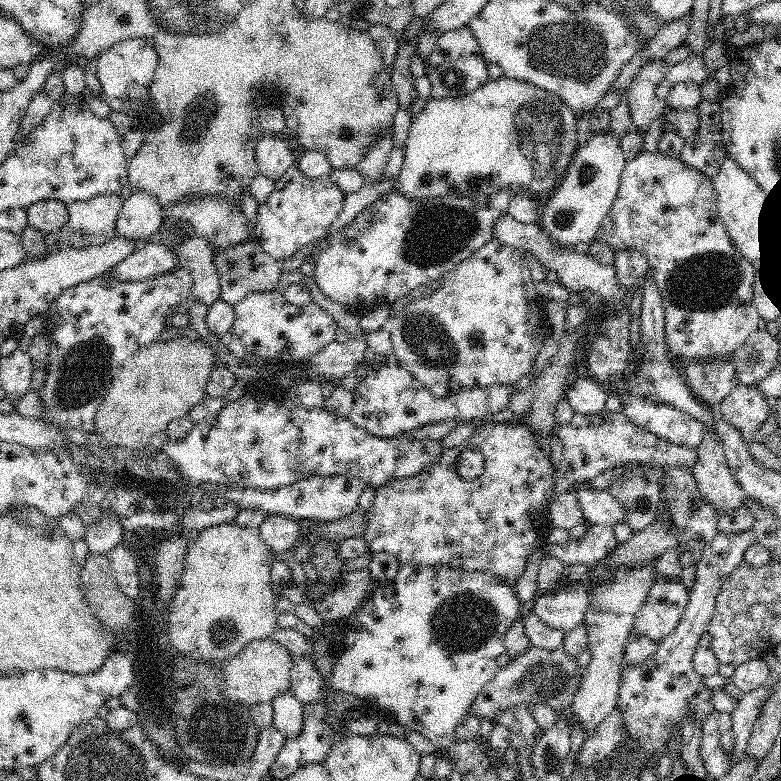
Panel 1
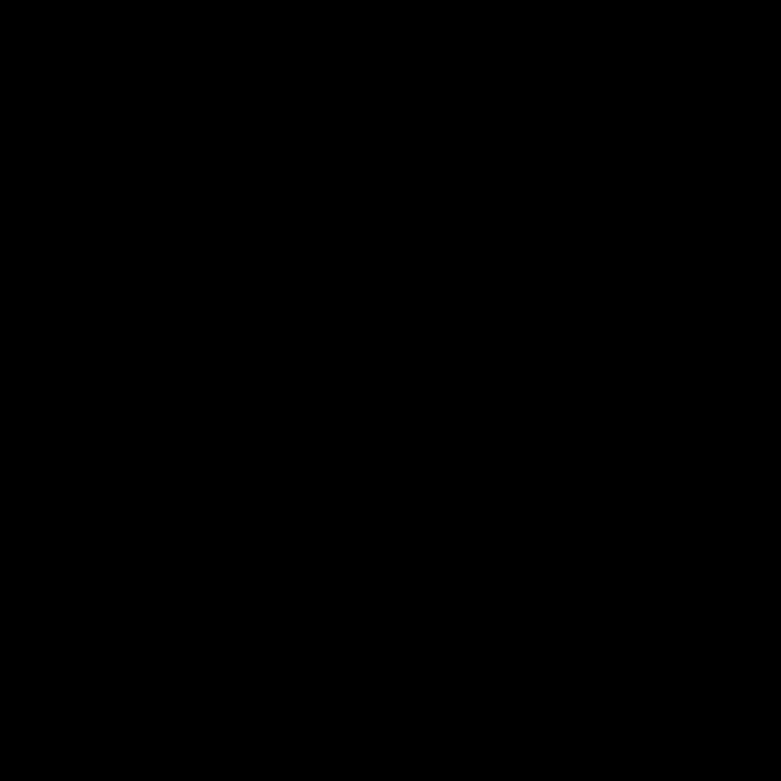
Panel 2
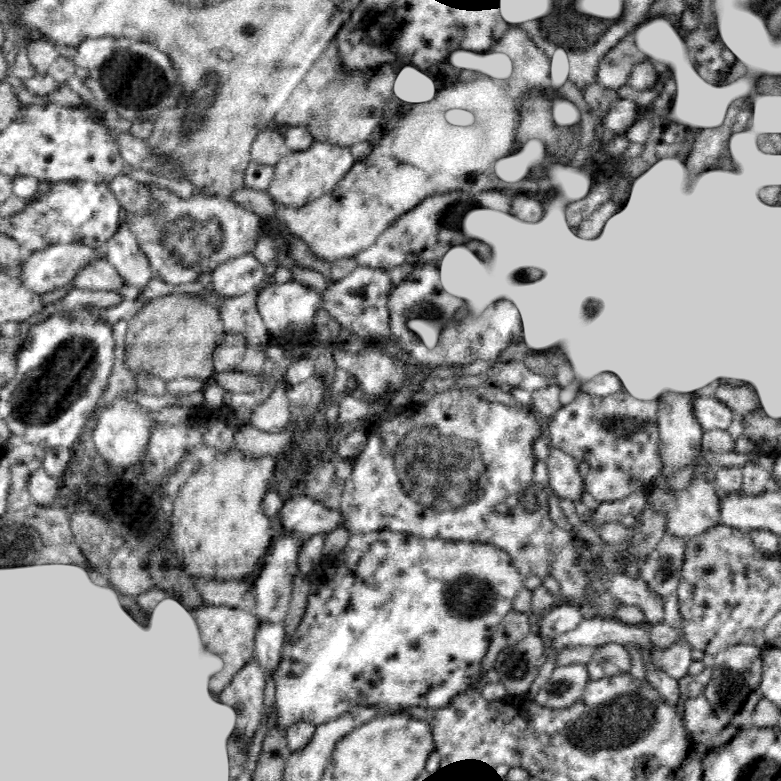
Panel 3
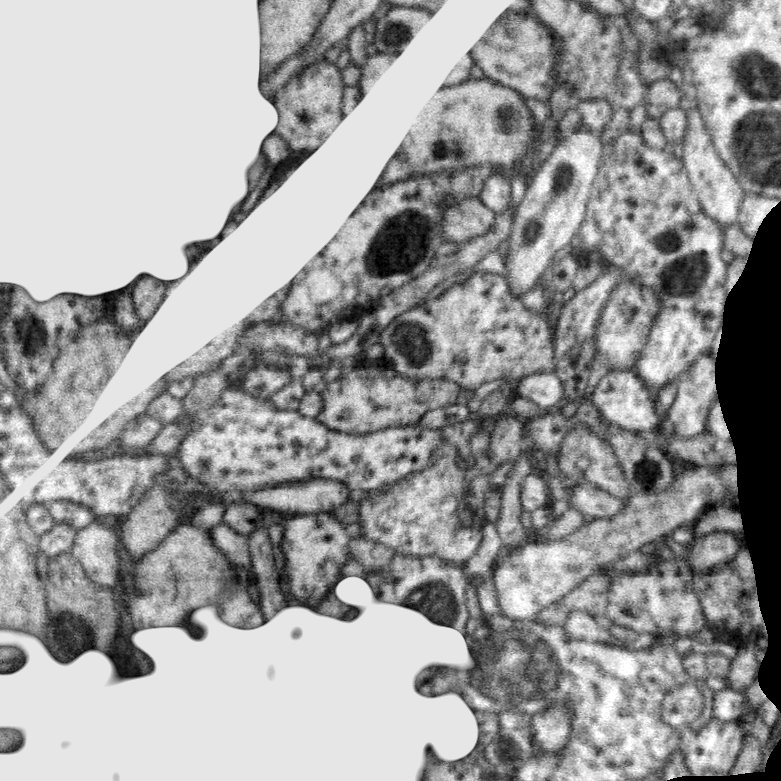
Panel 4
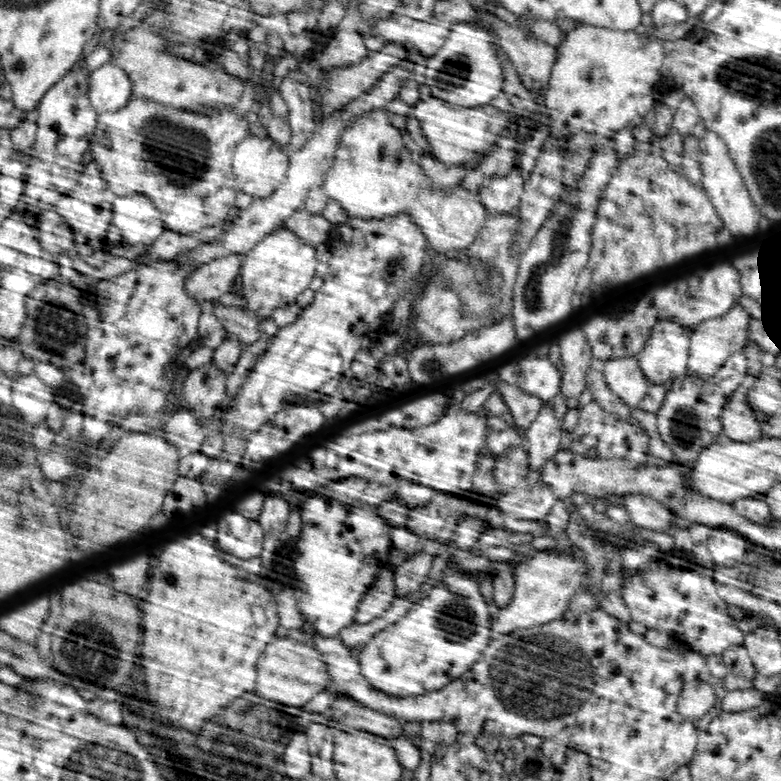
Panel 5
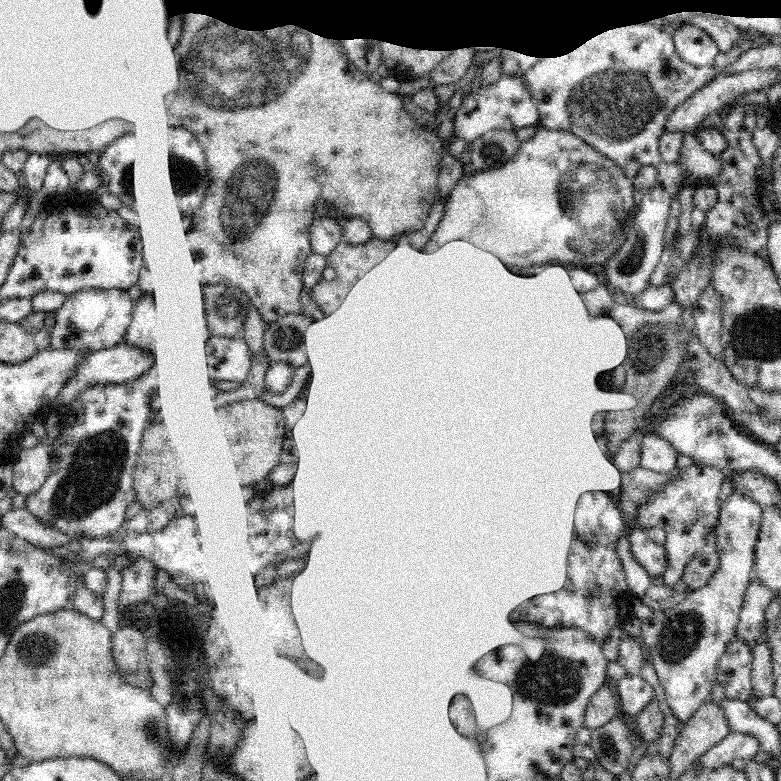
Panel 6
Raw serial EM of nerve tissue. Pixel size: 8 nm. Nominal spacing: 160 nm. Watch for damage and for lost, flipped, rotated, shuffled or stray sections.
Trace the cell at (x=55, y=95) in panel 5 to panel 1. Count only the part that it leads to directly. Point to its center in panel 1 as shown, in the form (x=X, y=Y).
(x=73, y=156)

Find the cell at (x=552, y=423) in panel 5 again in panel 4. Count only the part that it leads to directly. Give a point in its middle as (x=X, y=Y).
(x=512, y=532)

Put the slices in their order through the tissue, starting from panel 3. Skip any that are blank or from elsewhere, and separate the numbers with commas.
3, 6, 1, 4, 5

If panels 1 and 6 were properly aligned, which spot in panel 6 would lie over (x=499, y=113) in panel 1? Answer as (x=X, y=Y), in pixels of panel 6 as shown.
(x=546, y=184)

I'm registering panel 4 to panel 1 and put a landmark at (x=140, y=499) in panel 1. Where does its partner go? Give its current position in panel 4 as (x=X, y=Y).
(x=99, y=474)

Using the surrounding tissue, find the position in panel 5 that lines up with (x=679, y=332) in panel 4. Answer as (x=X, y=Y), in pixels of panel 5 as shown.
(x=676, y=298)

